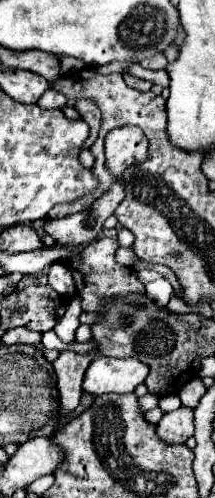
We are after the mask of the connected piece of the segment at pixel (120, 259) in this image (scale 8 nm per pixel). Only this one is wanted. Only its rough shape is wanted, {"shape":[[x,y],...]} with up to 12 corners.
{"shape":[[119,247],[115,259],[130,268],[137,259],[133,248]]}

